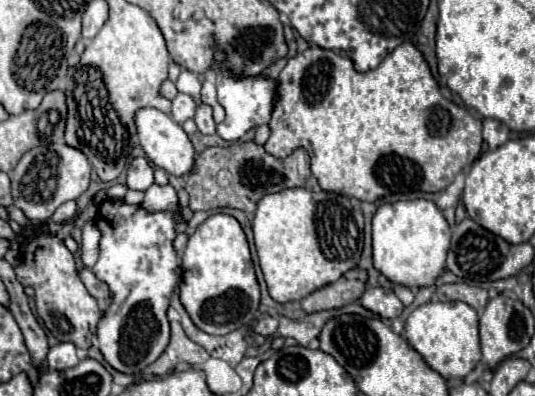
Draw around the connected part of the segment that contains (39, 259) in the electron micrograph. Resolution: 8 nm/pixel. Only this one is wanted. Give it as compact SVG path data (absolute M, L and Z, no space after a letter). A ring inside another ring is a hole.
M90 204L86 210L80 212L80 218L76 222L64 224L64 228L54 236L38 234L30 240L24 242L22 246L22 262L16 266L16 276L24 286L34 286L36 294L36 308L38 316L44 320L46 328L60 340L60 342L74 342L78 348L88 350L92 348L92 340L96 336L96 326L102 320L104 312L100 310L98 302L94 296L88 294L86 286L82 284L76 268L74 268L74 258L72 254L60 244L62 238L70 236L74 228L82 228L88 220L96 216L94 204Z

